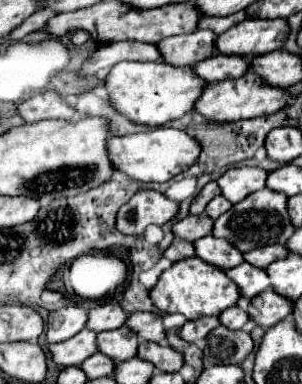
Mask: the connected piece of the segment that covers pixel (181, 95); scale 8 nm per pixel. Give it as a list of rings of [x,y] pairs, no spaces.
[[[163,61],[155,63],[119,63],[115,65],[103,81],[109,91],[109,105],[127,117],[131,123],[161,127],[171,119],[181,119],[189,111],[193,111],[195,97],[203,93],[205,81],[199,81],[195,73],[189,69],[175,69],[173,65],[163,65]]]

